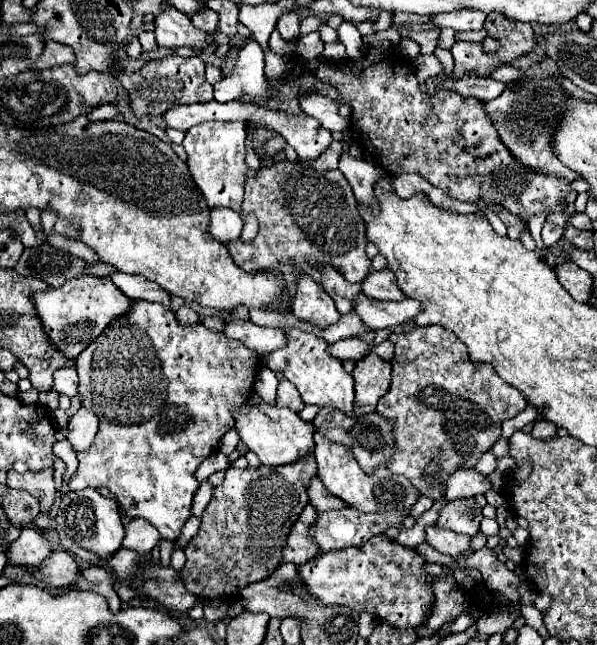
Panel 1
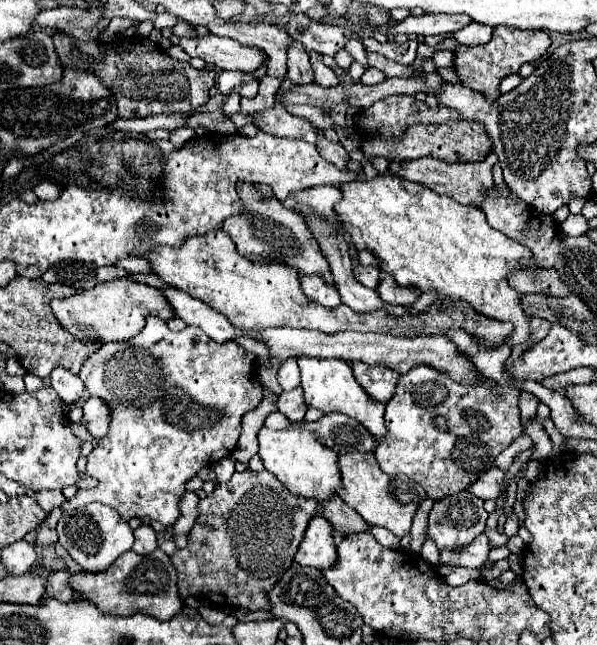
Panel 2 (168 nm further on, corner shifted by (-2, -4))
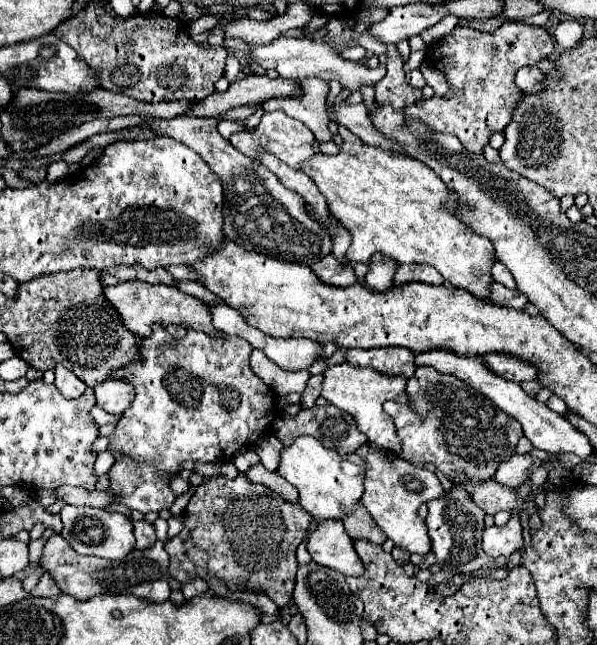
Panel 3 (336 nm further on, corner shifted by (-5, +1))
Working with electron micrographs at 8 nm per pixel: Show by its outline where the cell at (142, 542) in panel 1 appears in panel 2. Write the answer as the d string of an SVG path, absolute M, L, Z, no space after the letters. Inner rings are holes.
M140 526L138 530L134 530L134 546L132 550L136 554L150 554L158 548L156 544L156 532L152 526Z

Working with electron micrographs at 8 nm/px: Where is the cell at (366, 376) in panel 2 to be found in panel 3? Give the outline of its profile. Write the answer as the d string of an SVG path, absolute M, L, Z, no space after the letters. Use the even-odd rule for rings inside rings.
M379 347L379 349L347 349L345 359L355 367L373 367L381 373L401 373L411 377L415 373L415 353L409 349L397 347Z

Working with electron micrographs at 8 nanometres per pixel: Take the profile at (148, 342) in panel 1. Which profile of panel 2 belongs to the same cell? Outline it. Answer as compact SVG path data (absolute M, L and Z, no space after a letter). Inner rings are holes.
M148 316L146 318L146 326L144 326L144 330L138 336L134 336L130 340L122 340L122 342L102 344L100 350L94 352L82 364L82 370L80 370L78 376L82 378L82 382L84 382L86 390L90 392L90 396L96 396L96 398L104 400L106 406L110 408L110 430L108 430L108 434L104 438L100 438L94 444L94 450L88 454L86 474L96 478L98 486L94 490L78 490L77 494L62 506L63 512L66 512L66 510L78 510L78 508L87 506L90 502L102 502L102 504L114 506L118 510L118 514L122 514L122 518L126 518L126 520L148 516L148 518L152 518L152 520L156 520L156 522L160 522L164 526L172 526L180 518L180 500L186 494L186 482L190 478L194 478L200 468L212 466L218 460L222 460L222 458L226 458L228 454L234 452L238 436L240 436L242 416L248 410L254 410L264 398L262 386L258 382L258 374L256 374L256 356L252 352L242 350L234 340L218 344L212 338L206 338L206 334L202 334L202 330L198 330L196 326L186 326L182 332L172 332L168 328L168 324L162 318L158 318L158 316Z

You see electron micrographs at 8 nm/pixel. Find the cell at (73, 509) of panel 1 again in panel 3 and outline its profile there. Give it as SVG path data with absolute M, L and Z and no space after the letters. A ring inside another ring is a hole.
M65 505L59 511L63 519L61 535L71 543L71 547L79 555L95 555L103 559L125 559L135 549L135 535L131 529L131 521L121 513L109 513L105 509L93 507L73 507Z

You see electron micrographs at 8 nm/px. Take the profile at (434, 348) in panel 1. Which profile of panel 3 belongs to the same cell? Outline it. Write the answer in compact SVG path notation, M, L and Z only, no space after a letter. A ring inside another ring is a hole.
M417 367L415 375L407 381L407 395L413 401L413 407L397 405L397 403L385 403L385 411L393 417L397 433L403 441L401 459L409 459L409 463L423 467L425 463L437 465L447 477L451 477L457 469L465 471L465 475L473 481L483 481L495 475L497 467L515 455L517 441L523 437L521 423L513 417L509 417L505 411L501 411L493 401L489 401L483 393L475 391L471 385L459 381L451 375L441 375L433 367Z

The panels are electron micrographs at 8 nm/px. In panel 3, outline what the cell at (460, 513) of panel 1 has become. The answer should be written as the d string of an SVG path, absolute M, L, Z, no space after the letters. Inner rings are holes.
M459 487L447 493L443 499L435 499L427 503L425 523L429 527L429 535L433 537L433 553L443 571L451 571L459 575L459 573L471 573L479 569L495 569L506 564L506 557L487 557L481 549L481 533L485 529L483 517L485 517L485 511L473 505L471 497Z

